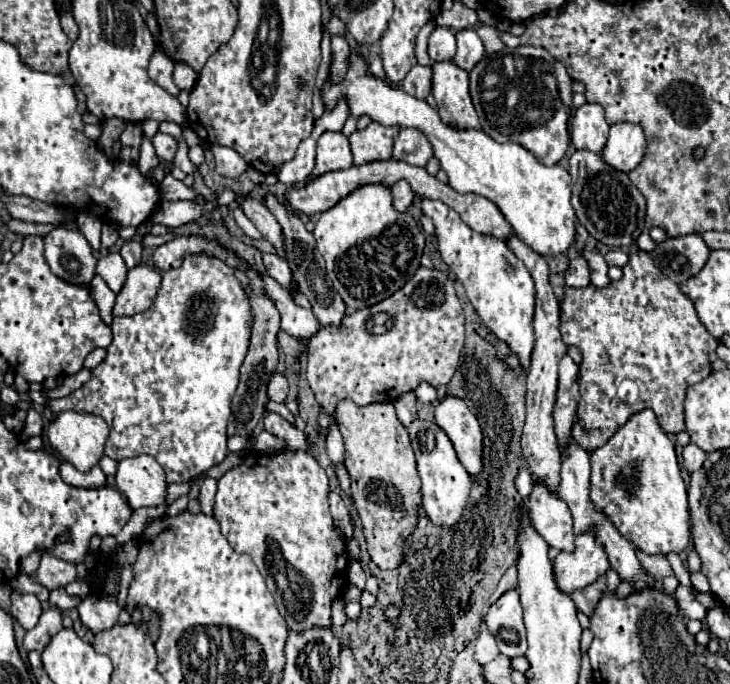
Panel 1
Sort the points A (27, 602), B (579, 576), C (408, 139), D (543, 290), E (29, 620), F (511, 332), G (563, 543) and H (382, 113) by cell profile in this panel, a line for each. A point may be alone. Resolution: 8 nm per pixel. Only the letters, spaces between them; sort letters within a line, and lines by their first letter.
A E
B
C
D
F
G
H

